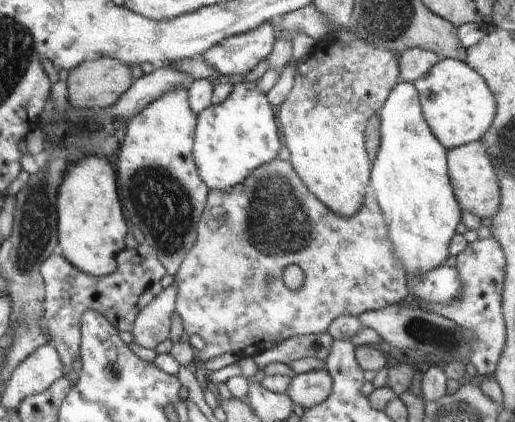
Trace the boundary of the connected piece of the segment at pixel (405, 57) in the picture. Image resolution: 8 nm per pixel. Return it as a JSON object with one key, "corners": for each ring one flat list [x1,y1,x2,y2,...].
{"corners":[[411,47,398,56,400,80,412,83,425,76,441,57,430,50]]}

